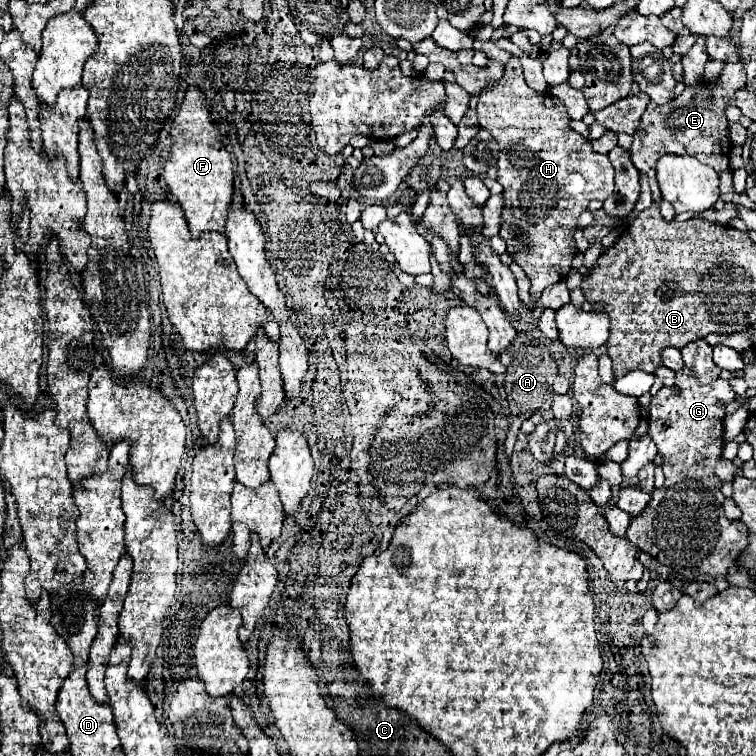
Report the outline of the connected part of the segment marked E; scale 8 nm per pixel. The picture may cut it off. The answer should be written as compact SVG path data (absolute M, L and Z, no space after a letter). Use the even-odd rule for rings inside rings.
M727 63L718 82L700 82L696 86L686 86L678 98L666 104L650 102L630 148L630 158L638 172L646 174L650 168L656 166L658 158L664 154L688 154L698 158L702 164L712 166L718 174L730 172L728 164L730 136L726 108L734 104L734 92L744 84L746 84L744 64Z

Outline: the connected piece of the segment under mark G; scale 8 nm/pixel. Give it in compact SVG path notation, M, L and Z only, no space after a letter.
M680 370L676 374L676 384L670 388L660 388L650 402L650 414L648 414L648 434L658 446L660 456L664 458L662 470L666 476L666 482L662 488L652 492L652 500L644 512L632 518L630 528L626 532L626 538L642 552L656 558L660 564L670 566L672 570L680 572L682 576L694 580L702 574L710 576L726 576L730 564L738 558L738 552L742 552L748 544L748 528L742 522L732 522L724 516L722 502L724 494L720 492L722 480L716 478L714 466L722 458L722 436L724 436L724 402L732 402L736 398L730 384L722 378L710 382L710 384L698 384L688 370Z

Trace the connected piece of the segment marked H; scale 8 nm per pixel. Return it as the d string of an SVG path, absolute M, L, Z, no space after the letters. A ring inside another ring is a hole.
M512 56L506 64L504 78L496 82L492 90L480 94L476 112L480 118L480 126L488 130L500 146L498 182L504 188L502 196L506 202L506 208L502 212L500 236L508 244L506 252L518 266L522 266L522 270L530 278L532 300L538 300L546 286L556 284L568 276L572 268L572 258L578 252L574 242L578 216L586 210L590 200L606 200L614 192L614 168L606 154L594 152L590 140L582 138L576 130L568 126L570 116L560 100L528 88L516 56Z

